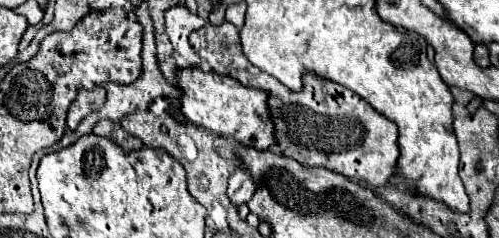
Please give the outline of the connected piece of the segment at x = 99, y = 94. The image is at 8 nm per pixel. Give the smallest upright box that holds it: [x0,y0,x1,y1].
[67,87,105,131]

